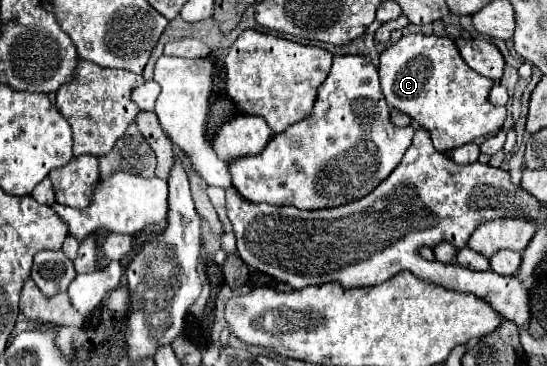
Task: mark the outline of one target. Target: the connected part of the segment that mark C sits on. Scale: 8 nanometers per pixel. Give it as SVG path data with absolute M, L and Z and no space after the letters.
M408 34L380 54L378 72L380 72L382 94L388 102L388 106L408 114L424 130L428 130L430 138L434 142L434 148L440 152L464 146L478 138L492 136L494 132L498 132L502 128L502 124L506 120L506 108L492 106L488 102L488 92L494 86L494 82L490 82L490 78L482 78L478 72L474 72L470 66L466 66L466 62L462 60L462 56L456 48L456 42L450 38Z

